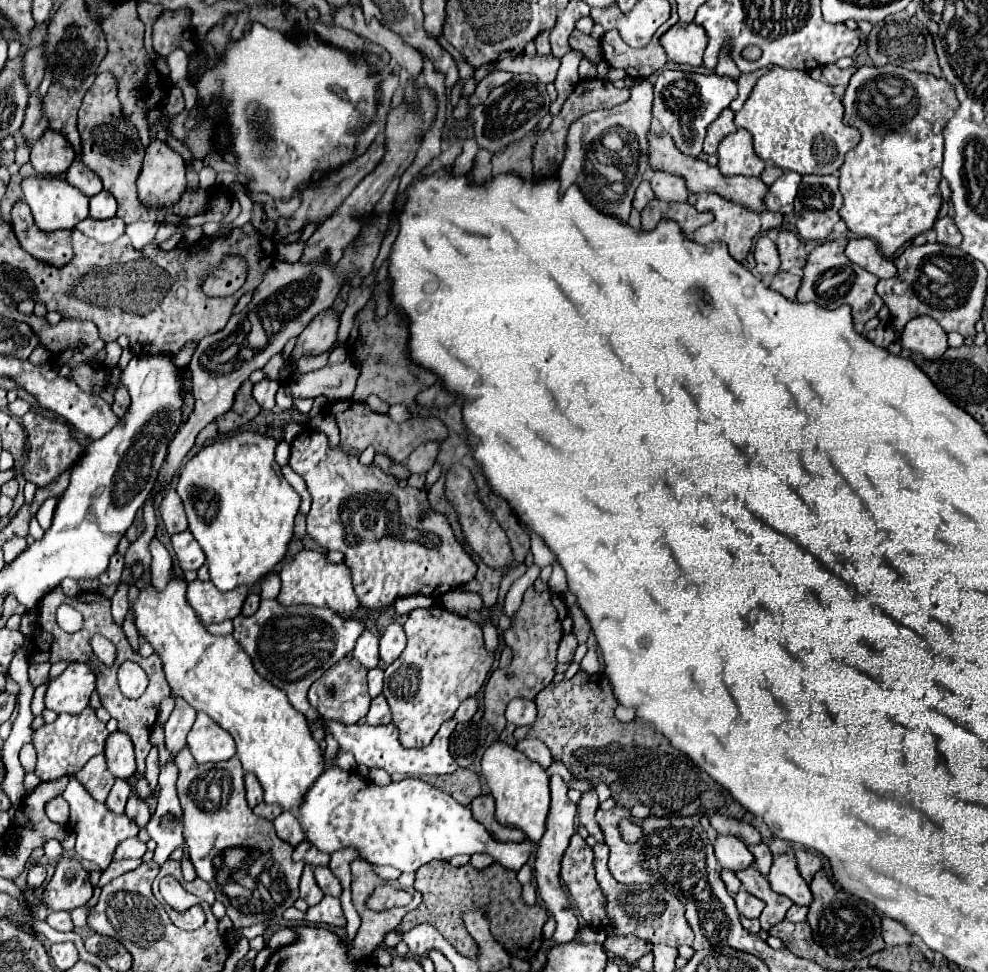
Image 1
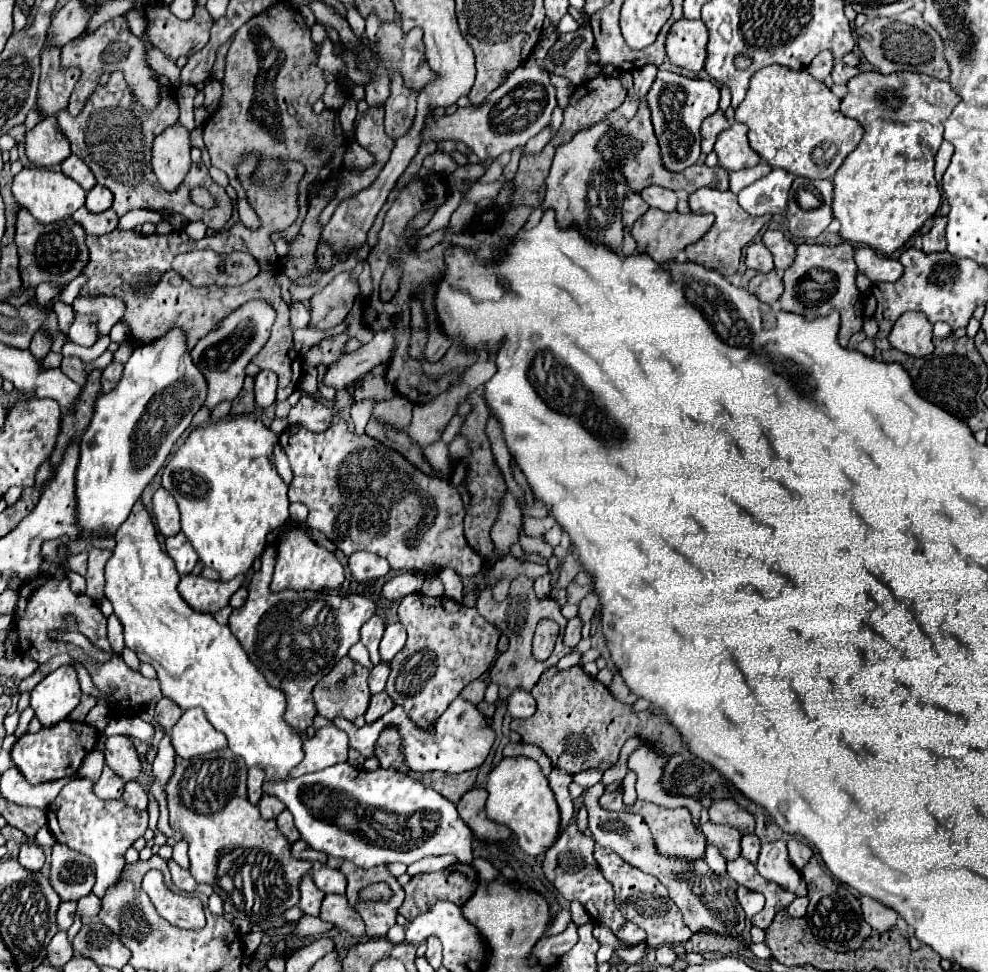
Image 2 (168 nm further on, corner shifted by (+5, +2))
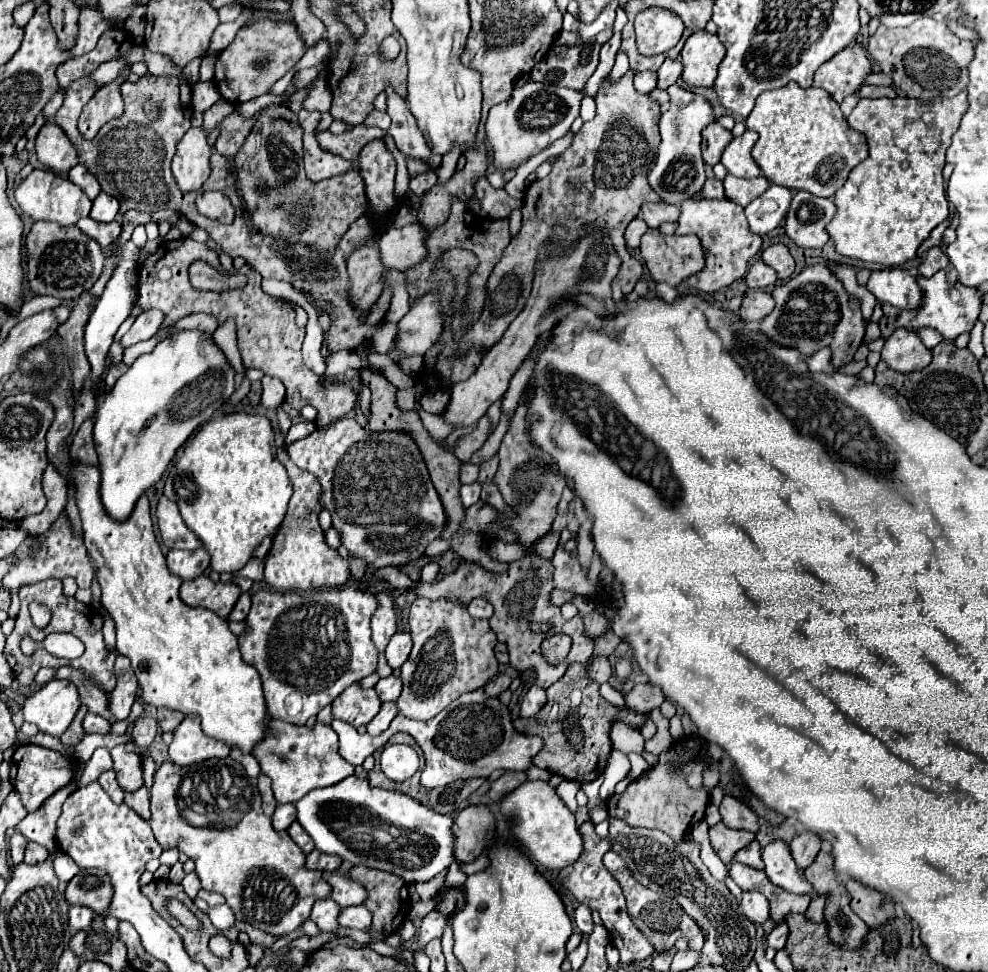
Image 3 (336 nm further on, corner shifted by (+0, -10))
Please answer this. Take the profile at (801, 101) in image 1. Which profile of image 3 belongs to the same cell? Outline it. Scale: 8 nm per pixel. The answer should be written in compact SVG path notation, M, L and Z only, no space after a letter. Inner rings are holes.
M794 81L782 89L762 93L746 119L746 127L760 135L752 157L768 181L794 191L804 189L818 197L832 197L854 165L868 157L864 135L850 129L838 103L824 89L802 89Z

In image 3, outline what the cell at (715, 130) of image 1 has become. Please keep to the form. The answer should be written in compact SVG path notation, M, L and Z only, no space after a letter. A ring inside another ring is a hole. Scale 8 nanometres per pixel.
M712 123L706 127L706 131L702 131L702 157L708 165L716 165L720 161L720 155L724 151L724 147L732 141L732 133L728 129L724 129L718 123Z

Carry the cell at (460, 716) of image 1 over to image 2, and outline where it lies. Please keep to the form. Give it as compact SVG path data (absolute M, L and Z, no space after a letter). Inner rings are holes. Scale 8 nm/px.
M475 679L461 691L461 697L465 697L467 701L473 701L473 703L481 703L485 697L485 689L487 689L487 683L483 679Z

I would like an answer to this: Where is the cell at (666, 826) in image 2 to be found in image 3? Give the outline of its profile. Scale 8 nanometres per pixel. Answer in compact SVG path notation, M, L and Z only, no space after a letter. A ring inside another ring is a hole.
M680 743L674 749L670 749L668 753L662 753L660 763L656 767L652 767L650 773L642 775L634 783L630 783L622 795L614 795L612 799L608 799L608 815L618 817L634 827L660 829L666 835L670 835L676 843L682 843L684 837L688 835L690 827L696 821L704 819L704 809L706 809L710 795L704 787L694 791L686 785L686 781L682 777L670 775L666 769L666 761L676 761L676 763L684 761L680 755Z

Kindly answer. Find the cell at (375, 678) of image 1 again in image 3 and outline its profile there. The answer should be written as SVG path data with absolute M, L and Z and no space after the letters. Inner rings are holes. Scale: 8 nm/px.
M390 675L386 679L380 679L374 689L376 689L380 701L396 701L402 691L402 681L398 675Z

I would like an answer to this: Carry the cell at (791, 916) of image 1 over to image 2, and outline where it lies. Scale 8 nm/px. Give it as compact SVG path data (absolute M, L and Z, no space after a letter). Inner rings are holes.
M797 897L797 899L787 907L787 911L789 911L789 915L793 915L793 917L803 917L803 915L807 913L807 905L809 905L809 897Z

